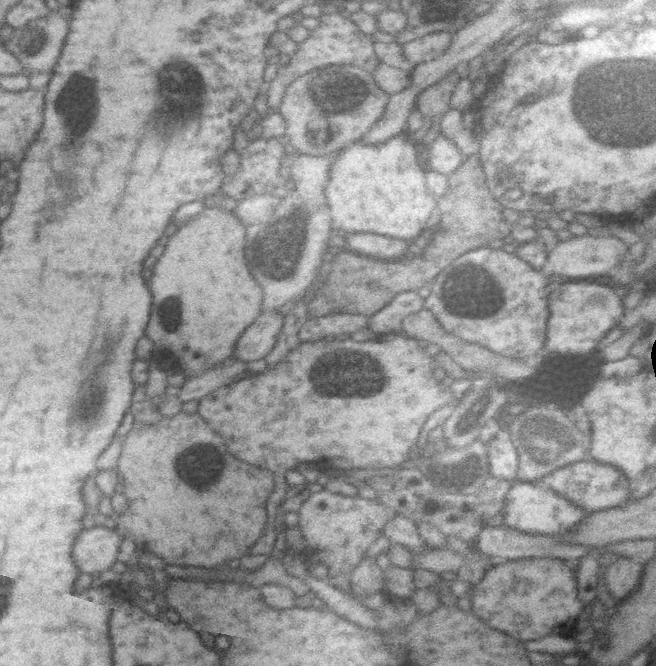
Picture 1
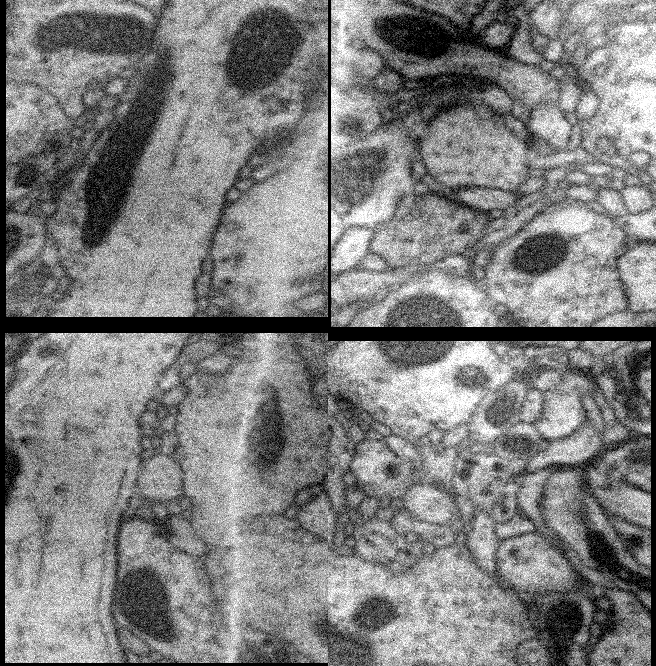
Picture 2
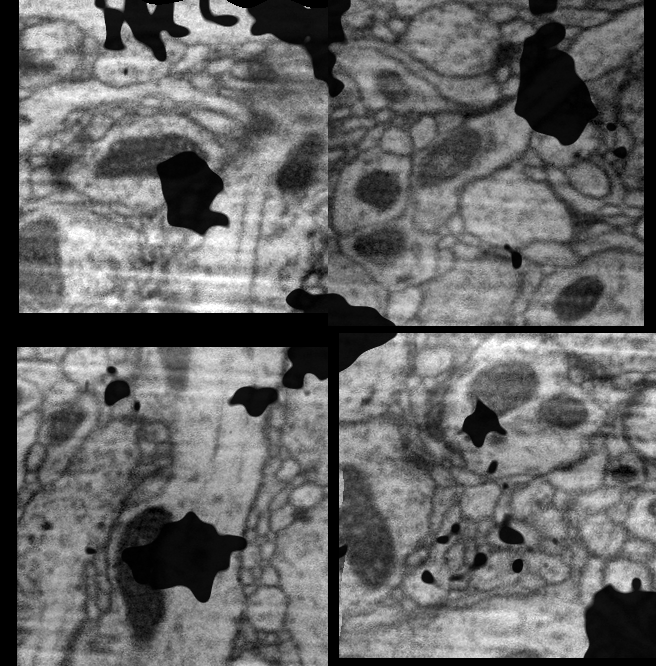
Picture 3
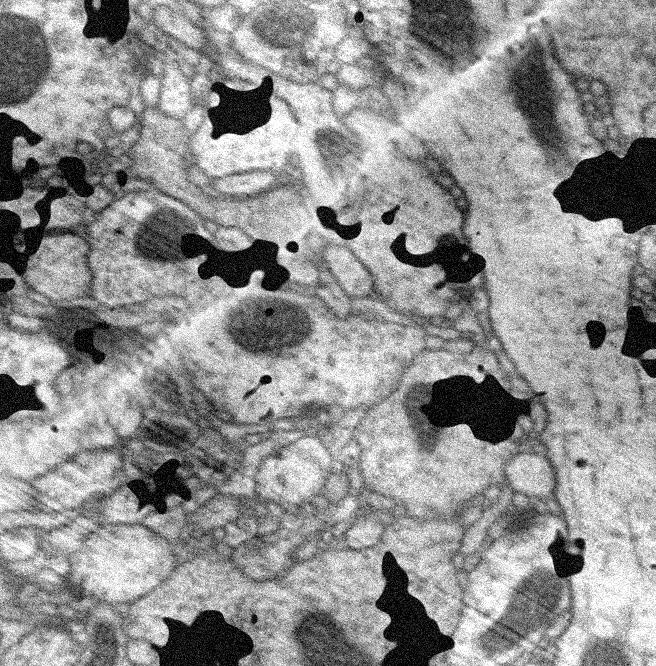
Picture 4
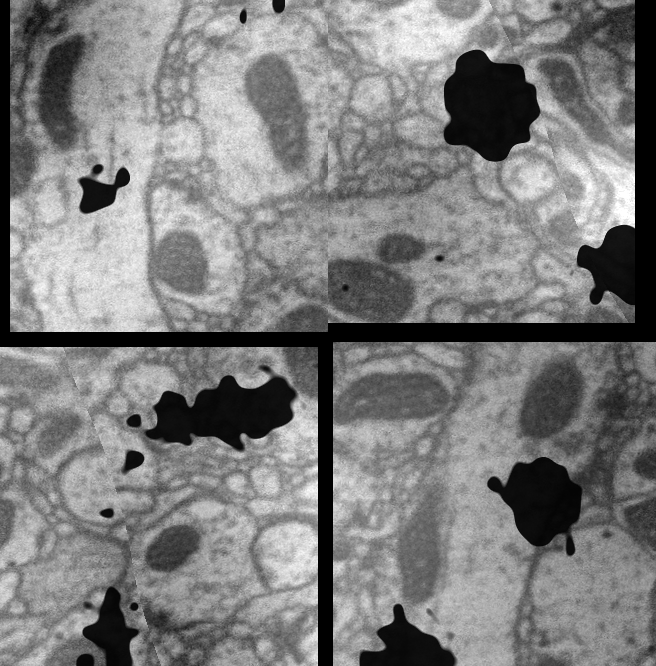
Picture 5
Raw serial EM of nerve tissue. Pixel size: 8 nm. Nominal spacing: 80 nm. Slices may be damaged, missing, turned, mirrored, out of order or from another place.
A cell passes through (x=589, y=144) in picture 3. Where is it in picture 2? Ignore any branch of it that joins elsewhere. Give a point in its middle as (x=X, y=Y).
(x=420, y=46)

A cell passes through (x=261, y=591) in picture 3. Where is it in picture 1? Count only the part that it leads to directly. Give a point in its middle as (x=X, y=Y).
(x=95, y=551)

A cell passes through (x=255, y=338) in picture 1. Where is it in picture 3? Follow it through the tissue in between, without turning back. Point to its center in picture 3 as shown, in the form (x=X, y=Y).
(x=403, y=305)

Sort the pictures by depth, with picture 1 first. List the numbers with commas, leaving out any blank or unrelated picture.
1, 4, 2, 5, 3

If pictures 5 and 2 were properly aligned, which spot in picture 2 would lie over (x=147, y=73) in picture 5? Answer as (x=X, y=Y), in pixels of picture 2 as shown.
(x=133, y=405)

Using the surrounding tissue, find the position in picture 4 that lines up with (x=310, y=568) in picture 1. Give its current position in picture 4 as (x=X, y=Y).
(x=329, y=513)

